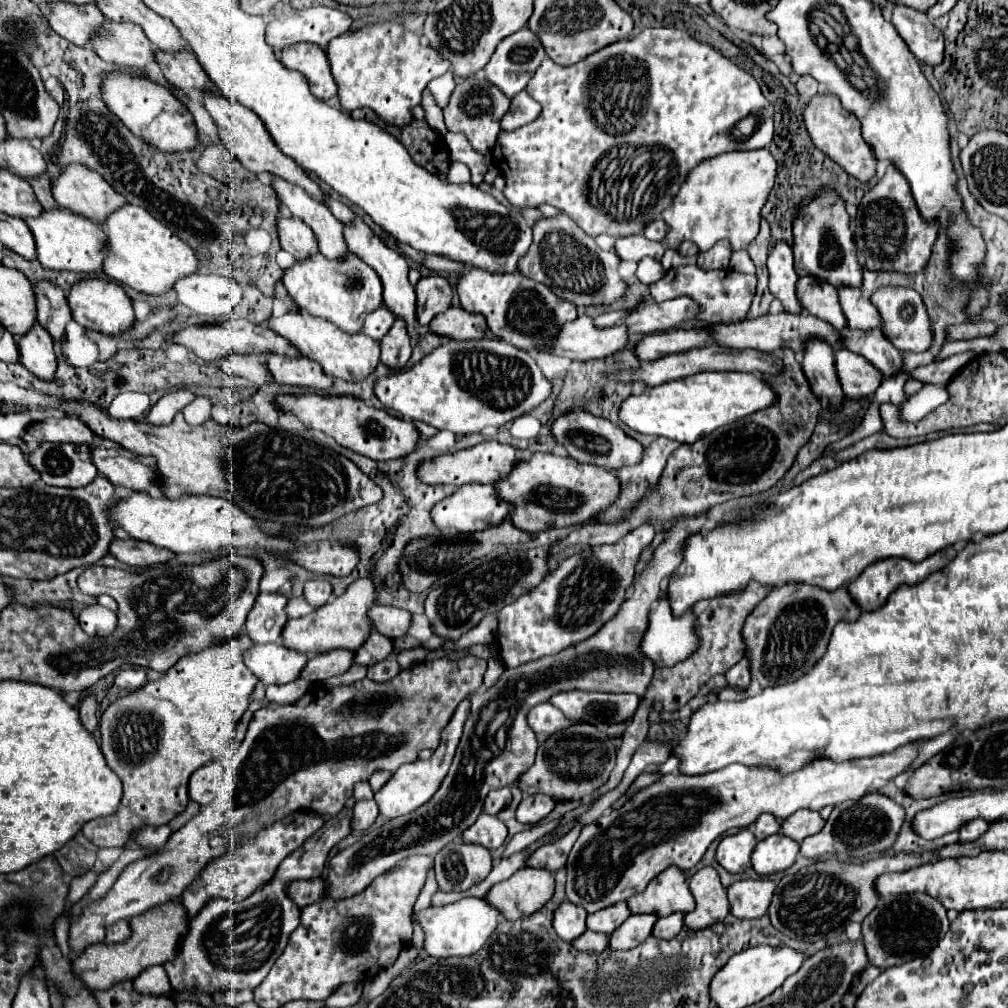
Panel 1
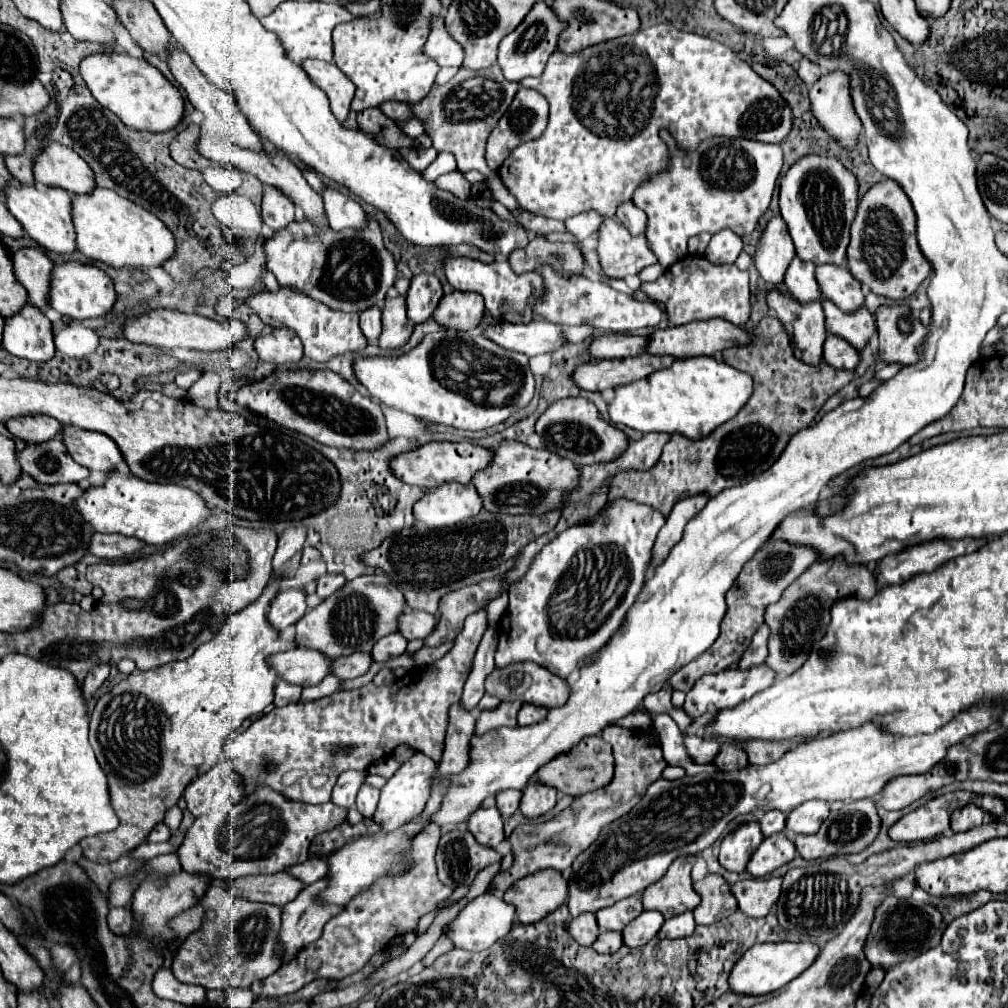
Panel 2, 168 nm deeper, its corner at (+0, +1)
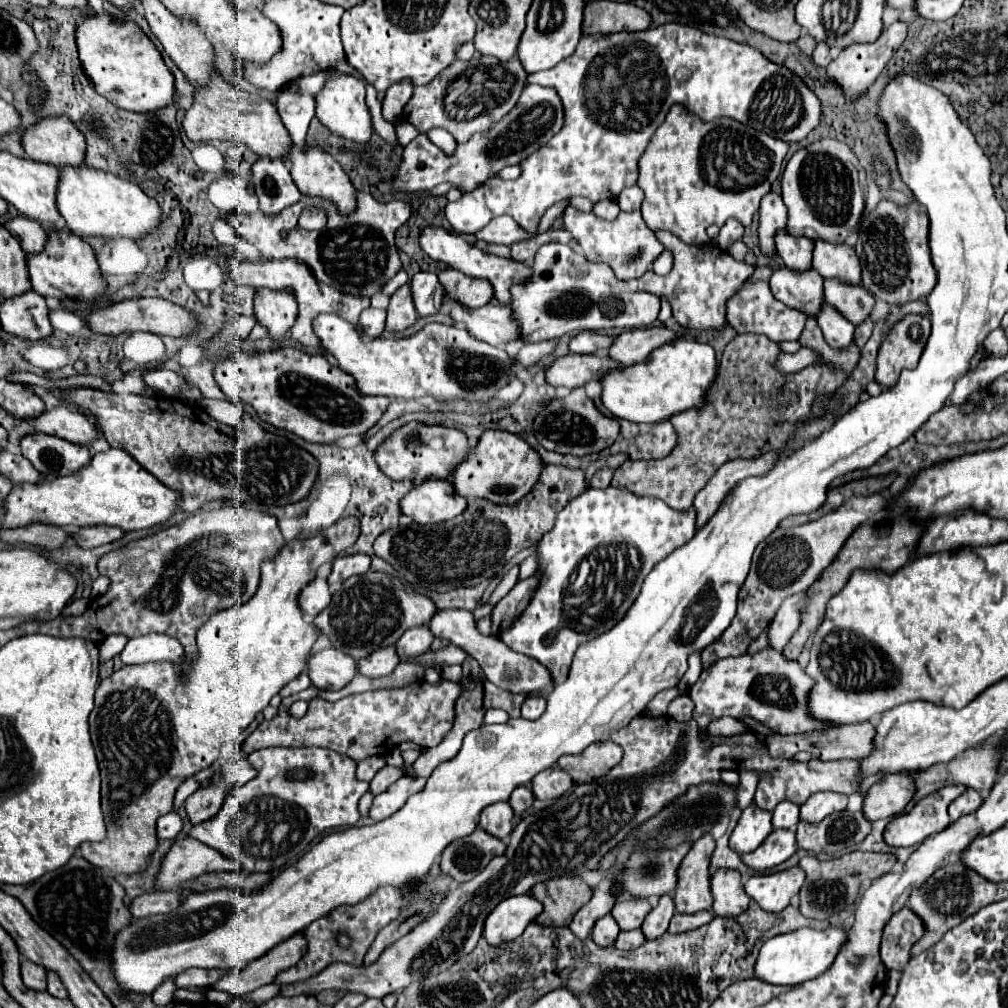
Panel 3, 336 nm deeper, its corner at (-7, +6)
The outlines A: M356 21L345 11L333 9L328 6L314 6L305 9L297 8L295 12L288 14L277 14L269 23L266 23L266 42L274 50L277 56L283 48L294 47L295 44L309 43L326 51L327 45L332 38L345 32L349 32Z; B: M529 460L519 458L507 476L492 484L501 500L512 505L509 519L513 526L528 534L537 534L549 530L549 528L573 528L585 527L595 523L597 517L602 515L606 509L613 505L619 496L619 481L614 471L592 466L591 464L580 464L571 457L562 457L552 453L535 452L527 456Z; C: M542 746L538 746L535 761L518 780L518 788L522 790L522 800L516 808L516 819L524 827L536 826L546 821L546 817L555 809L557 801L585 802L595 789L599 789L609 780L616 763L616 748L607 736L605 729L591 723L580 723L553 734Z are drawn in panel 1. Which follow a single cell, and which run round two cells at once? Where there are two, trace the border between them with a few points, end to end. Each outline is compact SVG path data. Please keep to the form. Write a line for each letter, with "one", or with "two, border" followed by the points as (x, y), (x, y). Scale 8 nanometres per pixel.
A: one
B: one
C: two, border (523, 794), (547, 793), (556, 801)

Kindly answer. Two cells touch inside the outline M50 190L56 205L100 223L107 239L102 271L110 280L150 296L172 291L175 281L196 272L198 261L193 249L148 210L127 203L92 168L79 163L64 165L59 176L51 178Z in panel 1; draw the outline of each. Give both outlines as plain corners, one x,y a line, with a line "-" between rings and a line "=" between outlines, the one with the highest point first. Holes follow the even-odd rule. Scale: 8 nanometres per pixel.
72,163
64,165
59,172
59,176
51,178
51,192
56,205
71,209
72,212
82,214
89,220
101,223
104,218
109,216
110,212
121,208
127,203
124,197
119,195
115,189
103,179
92,168
84,166
84,164
=
125,203
124,206
109,213
100,223
107,239
107,250
103,260
102,271
110,280
117,281
120,285
127,285
144,295
160,295
172,291
175,281
194,274
197,269
197,255
193,249
178,238
160,220
155,219
145,208

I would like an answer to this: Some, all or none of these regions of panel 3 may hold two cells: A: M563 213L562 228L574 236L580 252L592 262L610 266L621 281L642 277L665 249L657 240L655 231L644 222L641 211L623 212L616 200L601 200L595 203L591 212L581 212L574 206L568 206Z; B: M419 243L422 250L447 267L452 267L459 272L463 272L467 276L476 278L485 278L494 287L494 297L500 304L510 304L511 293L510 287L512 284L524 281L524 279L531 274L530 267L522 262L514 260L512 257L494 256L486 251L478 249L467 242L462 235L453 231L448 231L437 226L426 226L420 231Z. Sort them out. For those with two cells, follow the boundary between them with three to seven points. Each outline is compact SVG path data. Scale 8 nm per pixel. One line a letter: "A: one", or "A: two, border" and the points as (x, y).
A: two, border (620, 210), (613, 220), (604, 219), (592, 212)
B: one

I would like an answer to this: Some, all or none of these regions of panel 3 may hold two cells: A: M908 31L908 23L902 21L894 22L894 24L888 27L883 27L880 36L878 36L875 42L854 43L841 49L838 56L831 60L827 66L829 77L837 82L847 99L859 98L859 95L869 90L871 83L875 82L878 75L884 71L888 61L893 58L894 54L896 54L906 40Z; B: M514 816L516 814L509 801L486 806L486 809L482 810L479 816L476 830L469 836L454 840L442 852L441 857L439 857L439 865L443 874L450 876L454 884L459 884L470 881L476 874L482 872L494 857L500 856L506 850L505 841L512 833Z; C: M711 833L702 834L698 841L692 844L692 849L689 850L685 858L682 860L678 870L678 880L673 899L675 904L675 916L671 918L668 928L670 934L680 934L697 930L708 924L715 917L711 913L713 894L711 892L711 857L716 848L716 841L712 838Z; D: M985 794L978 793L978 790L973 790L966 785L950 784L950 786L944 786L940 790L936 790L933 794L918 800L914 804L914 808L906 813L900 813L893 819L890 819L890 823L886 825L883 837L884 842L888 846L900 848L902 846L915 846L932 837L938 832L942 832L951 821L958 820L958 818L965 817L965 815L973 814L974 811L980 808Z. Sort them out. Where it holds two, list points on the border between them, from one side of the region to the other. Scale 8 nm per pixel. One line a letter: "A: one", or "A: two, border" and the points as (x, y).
A: one
B: two, border (478, 826), (491, 833), (504, 841)
C: two, border (710, 911), (701, 909), (693, 913), (676, 912)
D: two, border (967, 787), (948, 805), (947, 812), (951, 820)

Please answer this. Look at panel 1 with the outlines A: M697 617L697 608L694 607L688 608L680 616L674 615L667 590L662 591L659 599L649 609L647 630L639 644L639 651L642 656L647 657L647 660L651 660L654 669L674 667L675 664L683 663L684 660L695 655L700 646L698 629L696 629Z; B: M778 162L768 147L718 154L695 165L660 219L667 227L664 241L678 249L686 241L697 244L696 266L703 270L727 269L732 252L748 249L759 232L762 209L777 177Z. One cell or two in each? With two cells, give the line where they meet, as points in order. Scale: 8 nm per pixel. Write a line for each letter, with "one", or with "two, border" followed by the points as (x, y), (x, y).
A: one
B: two, border (700, 251), (705, 250), (722, 238), (728, 241), (733, 251)

